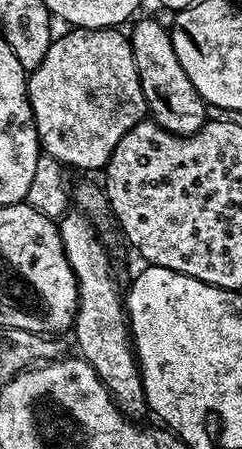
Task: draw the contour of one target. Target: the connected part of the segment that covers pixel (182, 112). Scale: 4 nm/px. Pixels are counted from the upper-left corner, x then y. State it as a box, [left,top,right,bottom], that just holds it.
[129,18,209,134]

